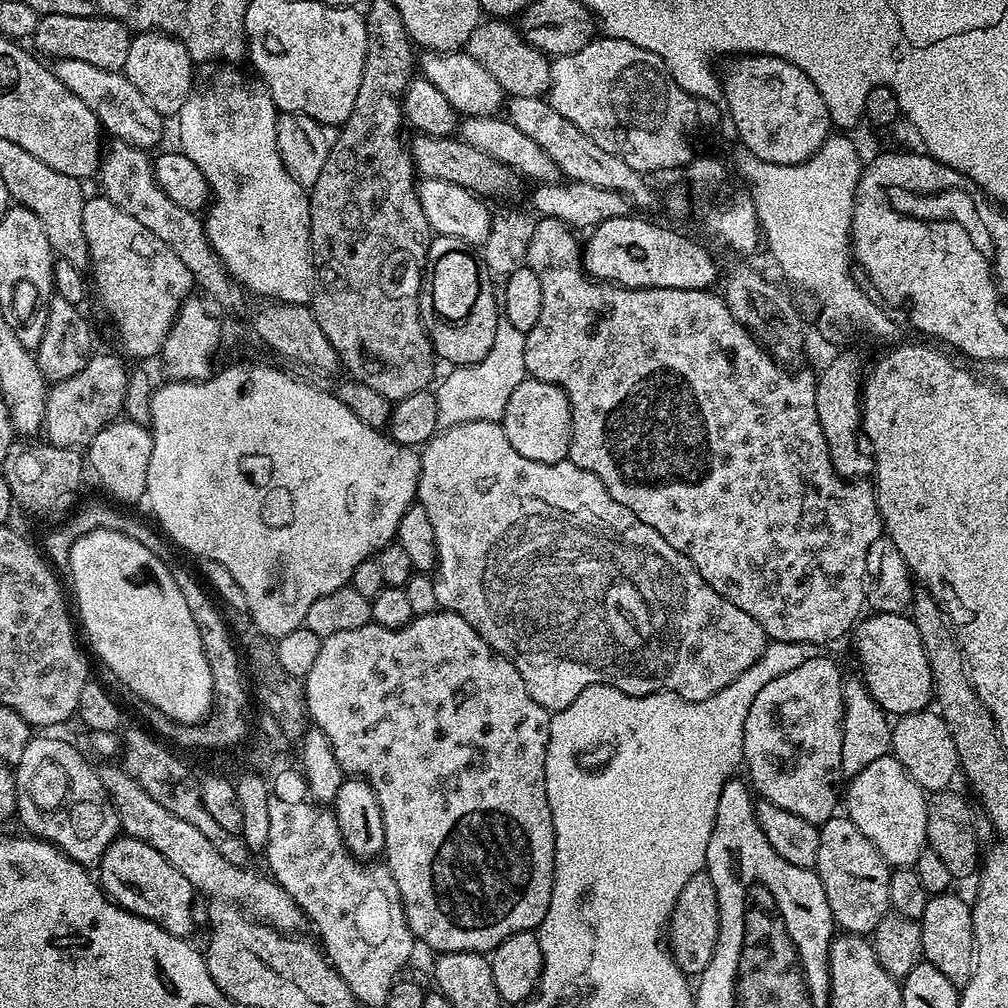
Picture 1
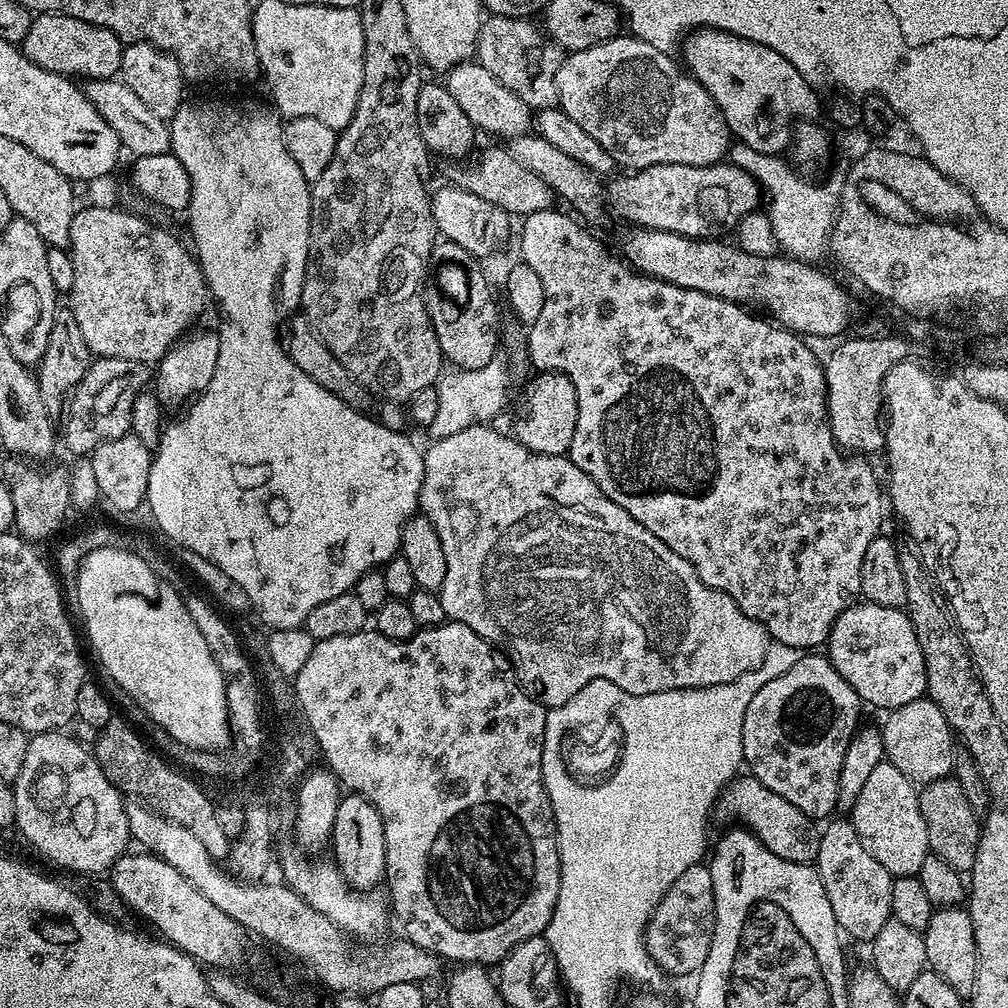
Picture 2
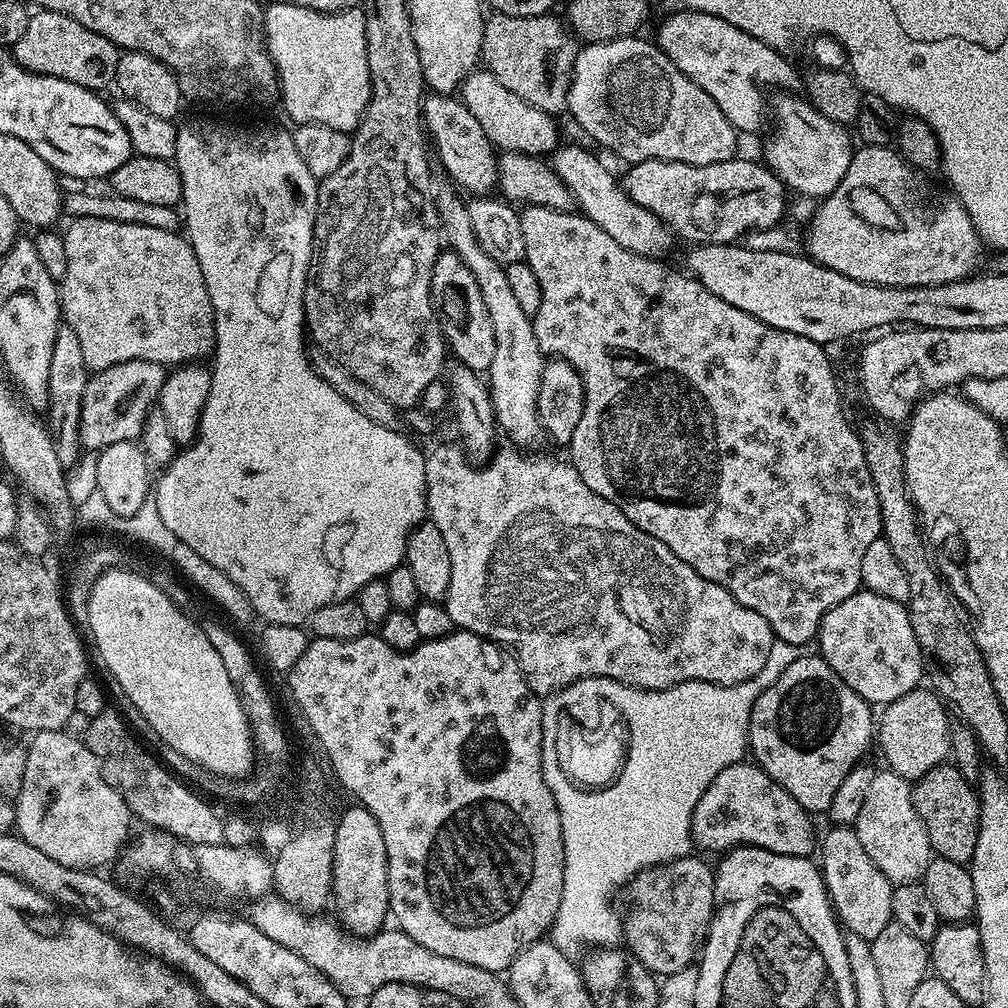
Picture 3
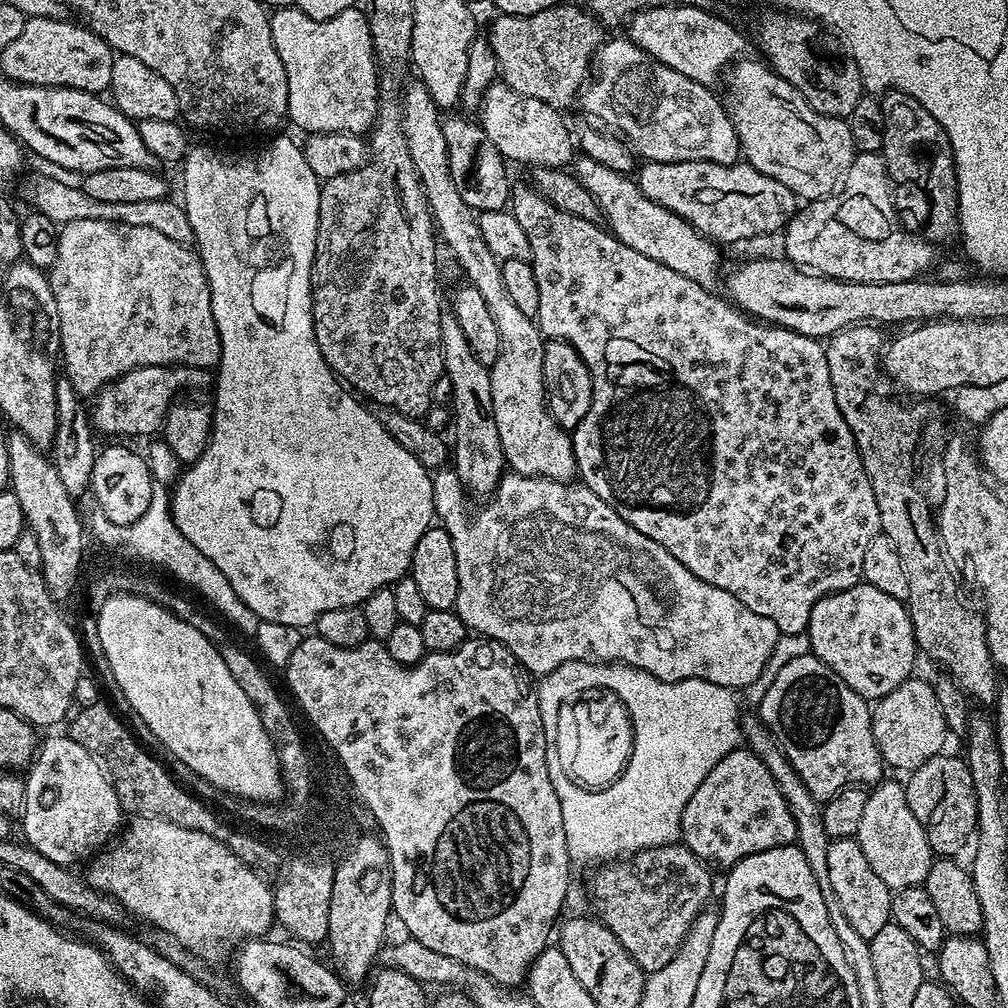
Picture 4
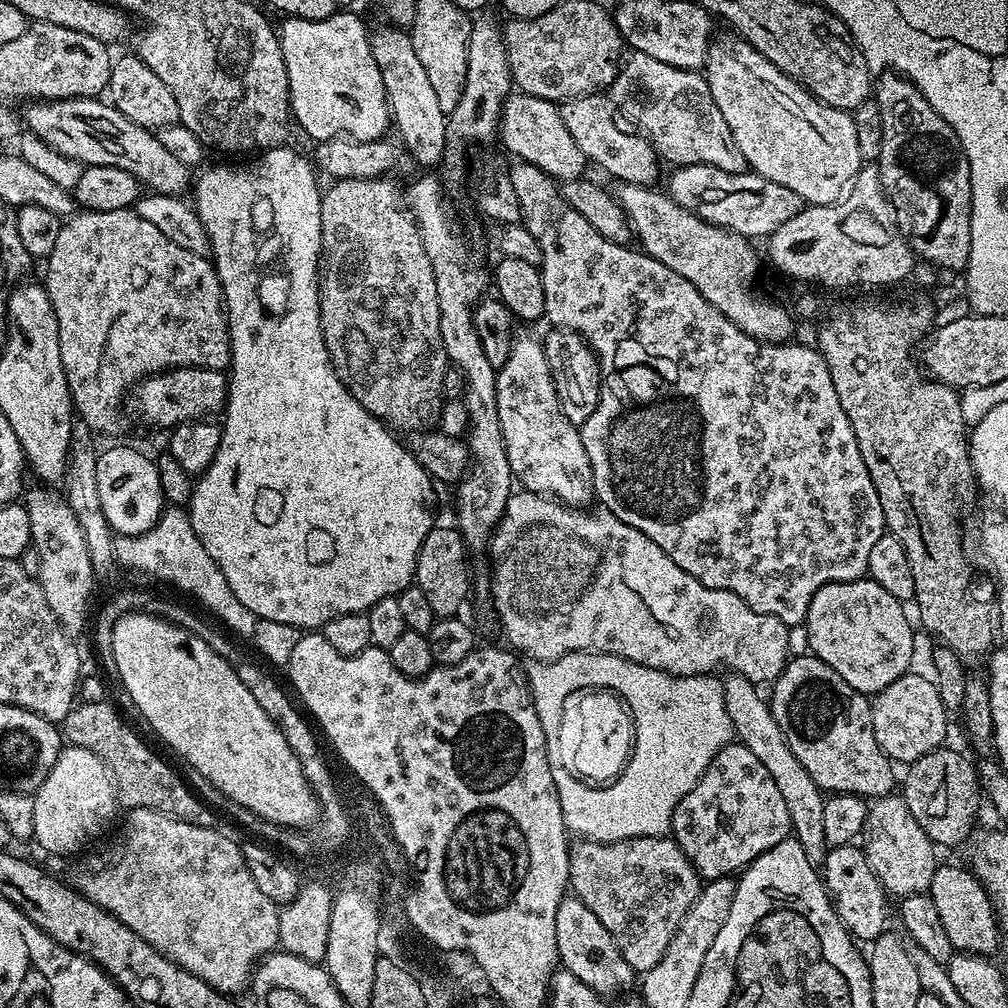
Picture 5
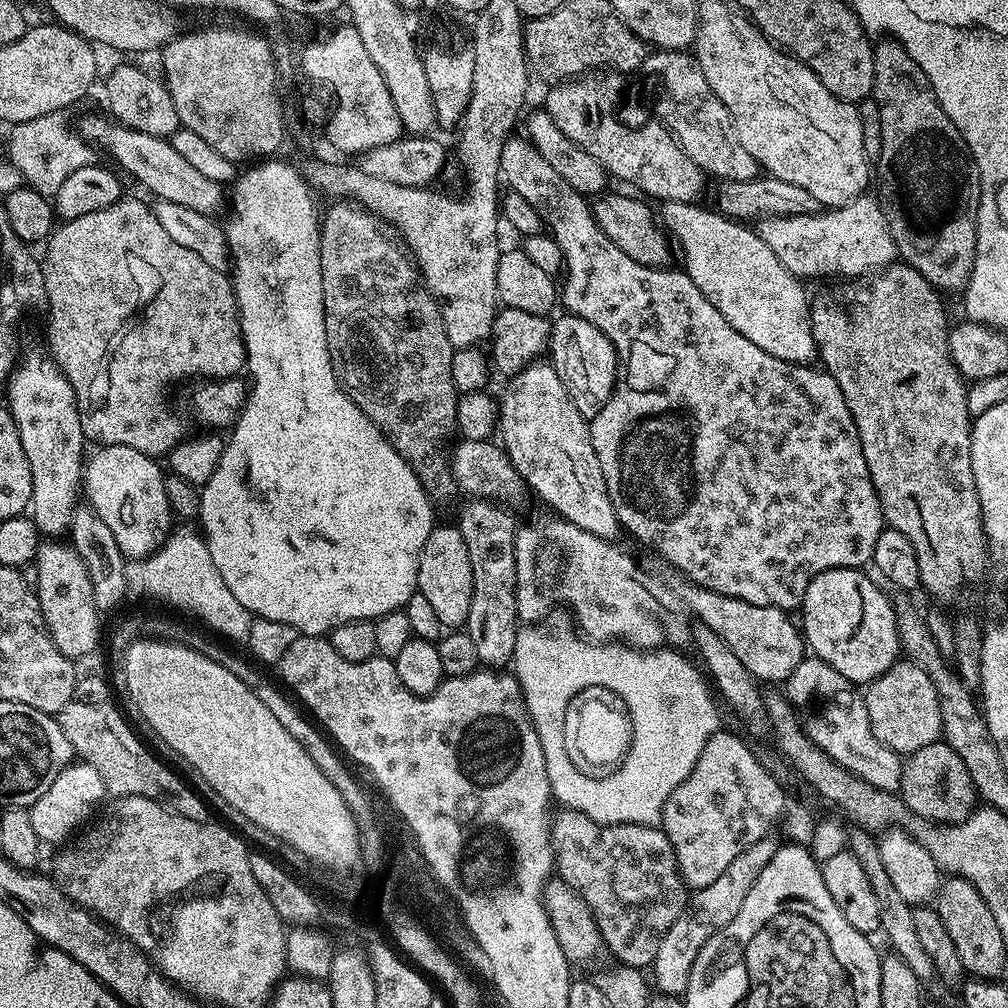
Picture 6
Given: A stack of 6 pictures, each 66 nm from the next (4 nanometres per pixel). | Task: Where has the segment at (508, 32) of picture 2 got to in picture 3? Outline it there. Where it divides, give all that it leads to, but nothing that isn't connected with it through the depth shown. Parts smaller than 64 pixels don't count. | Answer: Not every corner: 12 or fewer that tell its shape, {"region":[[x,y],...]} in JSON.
{"region":[[556,14],[484,22],[482,60],[506,90],[567,109],[576,37]]}

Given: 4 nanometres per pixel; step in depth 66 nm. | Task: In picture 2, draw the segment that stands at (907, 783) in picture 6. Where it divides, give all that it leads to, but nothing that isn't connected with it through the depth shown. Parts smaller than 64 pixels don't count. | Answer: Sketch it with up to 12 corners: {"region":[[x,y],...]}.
{"region":[[953,778],[919,789],[931,855],[971,873],[982,824]]}

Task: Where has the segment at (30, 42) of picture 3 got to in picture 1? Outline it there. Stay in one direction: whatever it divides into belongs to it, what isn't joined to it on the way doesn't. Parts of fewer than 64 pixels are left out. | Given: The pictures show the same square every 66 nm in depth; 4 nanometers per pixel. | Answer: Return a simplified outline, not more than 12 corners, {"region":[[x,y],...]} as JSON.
{"region":[[40,16],[34,43],[53,61],[118,72],[133,33],[105,16]]}

